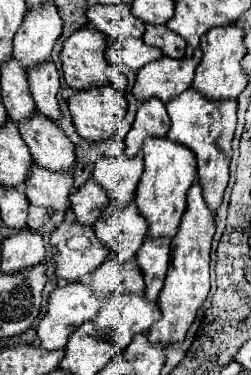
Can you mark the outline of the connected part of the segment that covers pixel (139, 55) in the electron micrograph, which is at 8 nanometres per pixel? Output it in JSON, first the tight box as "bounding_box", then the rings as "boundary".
{"bounding_box":[112,38,162,72],"boundary":[[[130,38],[130,40],[114,42],[112,48],[120,52],[124,64],[128,68],[132,68],[134,72],[140,70],[142,66],[146,66],[148,62],[154,62],[162,56],[162,52],[158,52],[158,48],[150,48],[148,44],[144,44],[142,38]]]}

